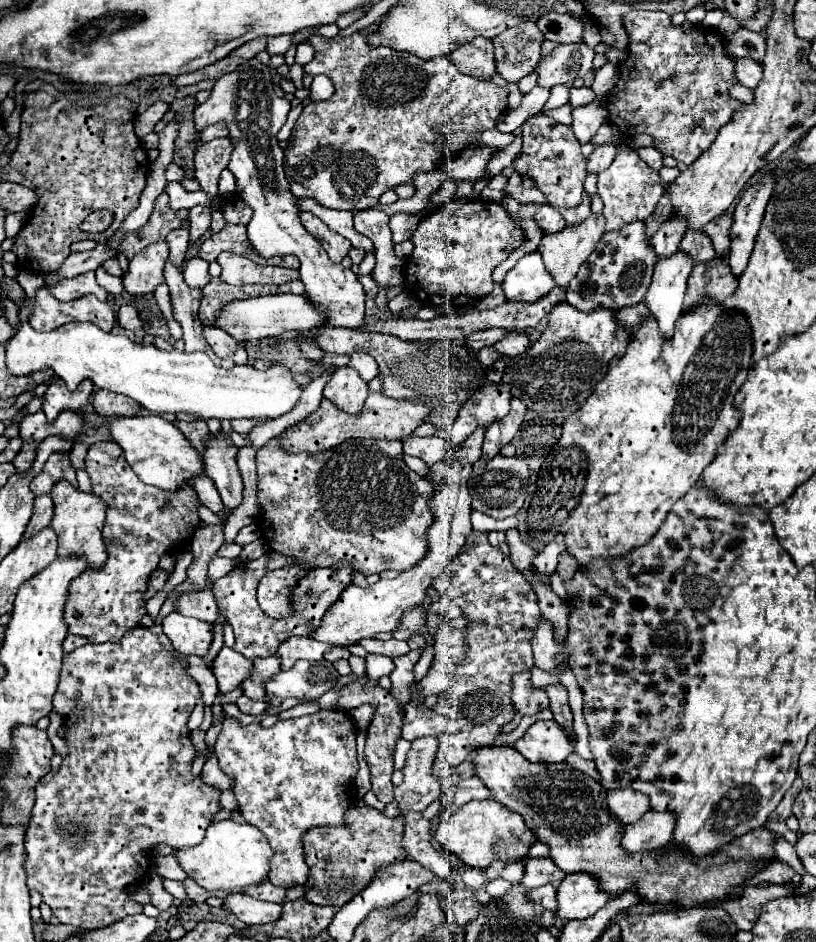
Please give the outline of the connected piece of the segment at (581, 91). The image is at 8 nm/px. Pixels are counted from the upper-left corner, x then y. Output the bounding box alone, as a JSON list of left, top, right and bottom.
[569,88,595,108]

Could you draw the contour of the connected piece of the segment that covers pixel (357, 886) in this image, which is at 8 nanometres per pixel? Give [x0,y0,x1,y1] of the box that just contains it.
[303,800,405,906]

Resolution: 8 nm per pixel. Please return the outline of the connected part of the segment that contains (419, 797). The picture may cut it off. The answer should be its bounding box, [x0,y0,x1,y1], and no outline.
[395,736,441,814]

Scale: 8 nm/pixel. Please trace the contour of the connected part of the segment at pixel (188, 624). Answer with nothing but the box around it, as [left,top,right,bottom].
[161,612,213,656]

